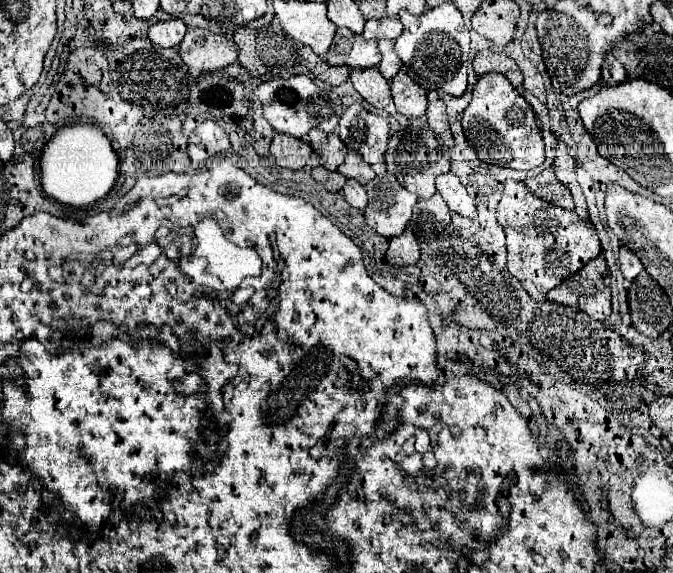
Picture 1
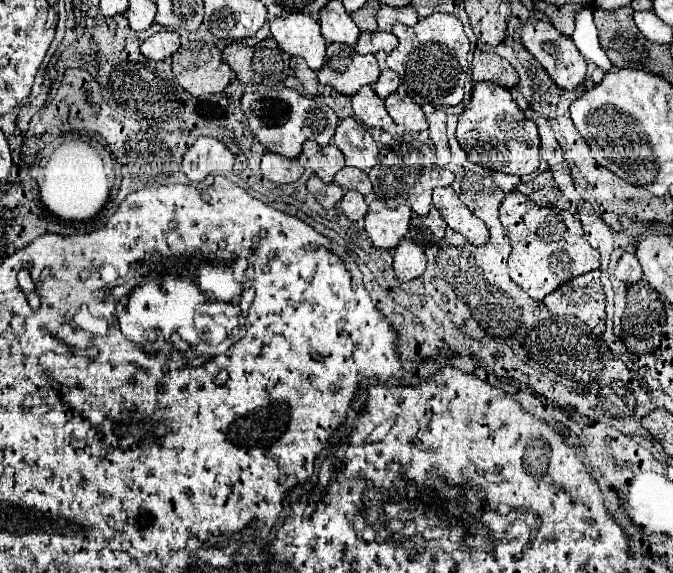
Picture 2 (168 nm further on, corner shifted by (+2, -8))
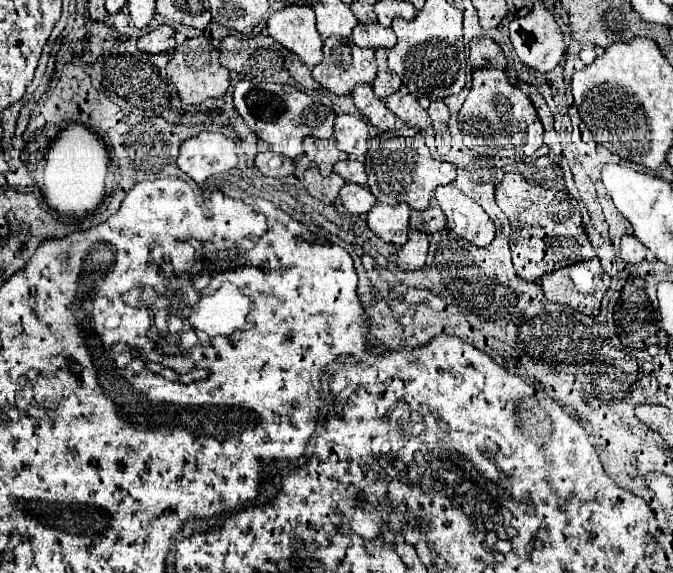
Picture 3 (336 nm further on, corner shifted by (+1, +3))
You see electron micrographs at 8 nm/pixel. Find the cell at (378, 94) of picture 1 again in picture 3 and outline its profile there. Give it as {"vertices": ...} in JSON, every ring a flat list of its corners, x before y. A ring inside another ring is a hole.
{"vertices":[[358,83,352,91,352,99,356,109,368,117,368,121,378,129,394,129,394,113,386,107,382,99,378,99,370,85]]}

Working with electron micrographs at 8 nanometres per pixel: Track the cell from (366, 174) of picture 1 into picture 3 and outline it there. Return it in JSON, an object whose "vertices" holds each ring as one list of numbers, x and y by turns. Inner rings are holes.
{"vertices":[[344,159,344,161,338,161,338,163,334,165,334,173,342,175,346,181,358,183,358,185,366,185,366,181,368,181,364,163,358,161,358,159]]}

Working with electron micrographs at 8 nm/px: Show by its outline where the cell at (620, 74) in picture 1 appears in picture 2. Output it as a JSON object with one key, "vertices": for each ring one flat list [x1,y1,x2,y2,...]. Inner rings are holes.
{"vertices":[[585,4,583,10,577,14,577,22,575,22,575,32,571,34,571,40,575,42,577,50,585,56,585,60,593,62,595,66,599,66,603,72,611,70,611,62,605,56,603,48,599,46,597,40,597,28,593,24,593,14,591,14,591,6]]}

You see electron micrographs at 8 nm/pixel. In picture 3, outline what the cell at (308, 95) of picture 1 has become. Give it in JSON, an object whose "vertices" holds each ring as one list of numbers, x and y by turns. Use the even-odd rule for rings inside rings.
{"vertices":[[246,79,238,81,234,87,234,107,248,123,248,127,262,139,272,151,282,153,284,157,296,159,302,155,302,139,314,135,318,139,330,139,336,113,332,101,322,93,304,93,292,85,280,83,262,83,254,85]]}

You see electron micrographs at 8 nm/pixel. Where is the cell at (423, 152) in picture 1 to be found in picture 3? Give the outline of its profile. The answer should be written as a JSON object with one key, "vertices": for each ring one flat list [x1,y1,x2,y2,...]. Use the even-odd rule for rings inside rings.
{"vertices":[[398,121,392,131,388,133,384,131,372,139,370,149,366,153,366,173,368,173,368,187,376,197,376,201,388,205,408,203,412,209,424,211,428,207,434,189,438,185,448,185,454,181,454,177,450,175,456,175,456,165,432,157,422,131,416,133,414,127,408,127]]}

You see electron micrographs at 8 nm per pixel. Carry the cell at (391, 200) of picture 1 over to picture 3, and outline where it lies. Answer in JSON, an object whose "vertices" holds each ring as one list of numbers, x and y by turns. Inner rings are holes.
{"vertices":[[376,203,368,213,368,227,386,243,404,245,408,239,408,215,410,207,400,203,396,207]]}

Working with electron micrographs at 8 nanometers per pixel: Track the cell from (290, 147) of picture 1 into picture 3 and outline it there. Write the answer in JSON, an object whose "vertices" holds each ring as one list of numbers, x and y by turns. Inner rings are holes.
{"vertices":[[260,151,256,155,256,167,266,177,286,177,296,171,296,161,274,151]]}

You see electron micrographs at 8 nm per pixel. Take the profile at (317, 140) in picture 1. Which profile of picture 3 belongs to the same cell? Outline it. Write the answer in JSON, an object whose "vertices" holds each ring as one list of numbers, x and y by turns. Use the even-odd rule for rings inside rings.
{"vertices":[[306,137,304,139,304,155,310,157,318,165,318,169,320,169,320,173,324,177,328,177,332,173,332,169,334,169,334,165,338,161,348,157,346,153,336,149,336,141,334,139,322,141,322,139,316,139,316,137]]}

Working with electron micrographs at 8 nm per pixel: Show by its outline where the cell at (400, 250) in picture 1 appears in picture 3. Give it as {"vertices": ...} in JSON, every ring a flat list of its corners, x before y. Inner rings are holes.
{"vertices":[[410,231,408,241,398,249,398,267,402,271,416,271,426,263,428,237,420,231]]}

